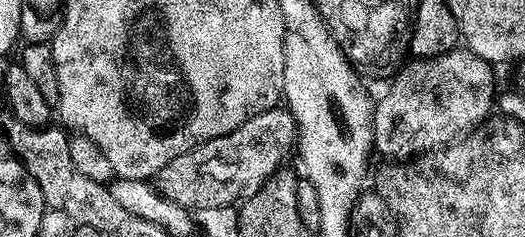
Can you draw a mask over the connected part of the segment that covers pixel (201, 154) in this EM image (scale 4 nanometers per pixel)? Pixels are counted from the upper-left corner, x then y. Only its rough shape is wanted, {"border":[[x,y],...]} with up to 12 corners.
{"border":[[285,108],[253,114],[156,175],[197,212],[251,198],[296,146]]}

